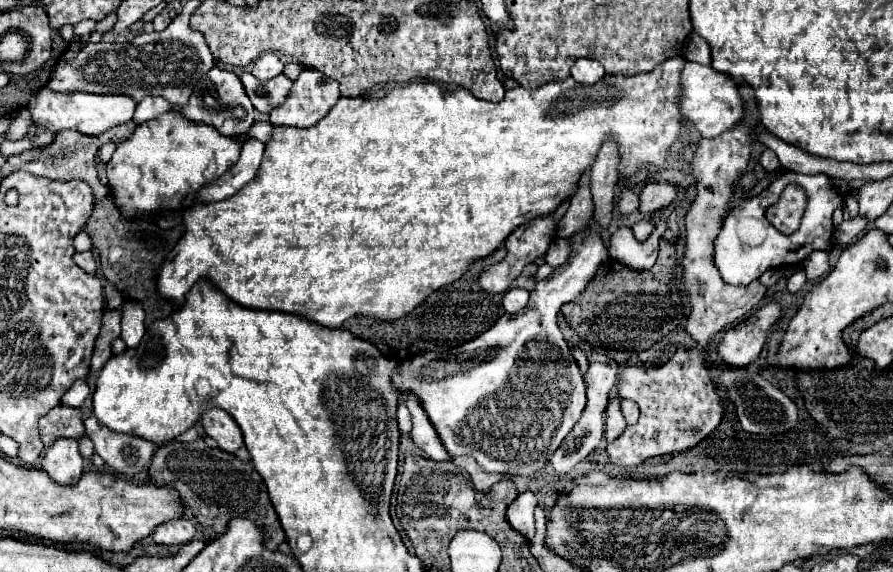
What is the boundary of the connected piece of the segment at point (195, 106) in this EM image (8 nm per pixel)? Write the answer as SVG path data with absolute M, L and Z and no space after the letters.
M212 66L202 76L202 80L196 84L196 88L192 92L188 106L180 108L178 112L182 112L188 120L210 124L218 132L222 132L224 136L232 136L232 138L248 132L248 128L254 122L254 106L252 106L250 98L246 96L238 74L232 72L232 70L222 70L218 66Z

